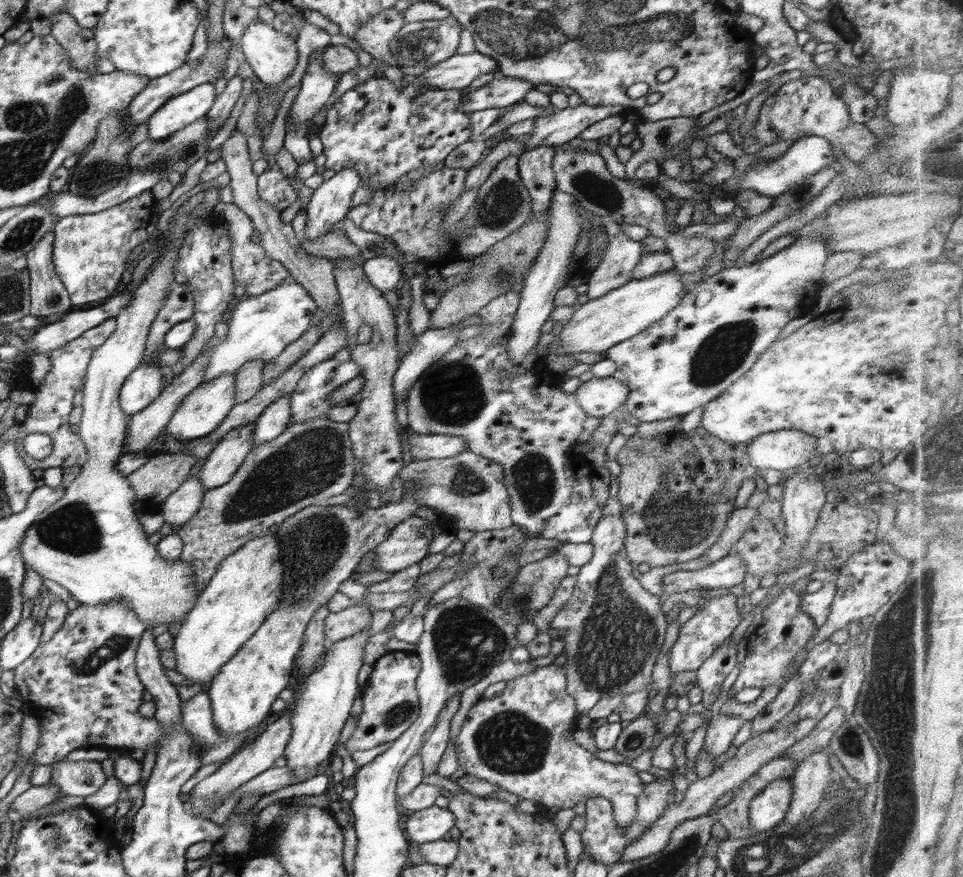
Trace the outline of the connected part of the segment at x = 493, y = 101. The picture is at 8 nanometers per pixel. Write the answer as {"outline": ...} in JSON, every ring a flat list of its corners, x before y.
{"outline":[[496,75,480,88,469,88,468,97,461,96,461,109,472,114,491,108,506,108,523,100,536,88,535,84,516,77]]}

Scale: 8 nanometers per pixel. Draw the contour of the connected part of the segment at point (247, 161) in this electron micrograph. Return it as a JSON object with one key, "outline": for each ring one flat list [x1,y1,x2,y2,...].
{"outline":[[238,131,236,135,231,135,220,146,221,158,224,159,227,166,226,175,231,178,228,186,234,195,233,204,238,206,253,221,256,232,260,234,260,243,266,255,280,262,288,270,292,278,310,293,318,305,318,309,322,310,322,314,327,317,332,314,340,300,334,277,335,264,326,258,314,258,314,256,306,254,302,250,302,246,298,242,298,234,295,233,291,224,282,222,281,212,262,201,257,191,257,175,252,171,253,162,248,154,250,151,249,142,250,140]]}

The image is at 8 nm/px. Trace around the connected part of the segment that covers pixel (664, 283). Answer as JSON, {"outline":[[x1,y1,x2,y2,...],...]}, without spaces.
{"outline":[[672,269,652,278,633,279,600,298,582,299,568,324,563,326,558,346,549,346,548,352,555,354,576,354,577,352,604,352,644,332,652,324,674,310,687,295,680,280,681,274]]}

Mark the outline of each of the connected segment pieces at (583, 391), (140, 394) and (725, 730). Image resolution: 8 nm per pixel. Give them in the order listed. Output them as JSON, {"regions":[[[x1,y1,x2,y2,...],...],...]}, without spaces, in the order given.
{"regions":[[[593,377,587,382,582,382,574,392,588,416,602,419,611,416,621,404,624,405,628,393,627,384,614,377]],[[143,362,128,375,121,386,119,403,122,410,130,416,144,410,160,396,165,385,160,367]],[[737,665,722,683,722,696,718,701,714,702,709,710,712,719,707,724,706,739,701,754,706,754,713,759,728,751,732,746,732,741,736,738,736,734,739,732,738,730,746,723,740,717,726,716,720,712,721,707,728,701,728,691,735,684,739,675,740,666]]]}

